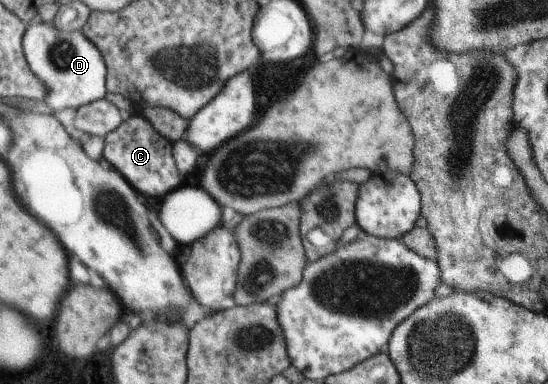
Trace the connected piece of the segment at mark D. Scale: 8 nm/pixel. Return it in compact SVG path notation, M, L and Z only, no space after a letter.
M32 21L24 36L24 52L31 70L43 80L49 95L47 104L52 111L68 108L78 111L95 101L105 99L109 89L109 65L104 53L84 34L84 31L59 31L53 23Z

